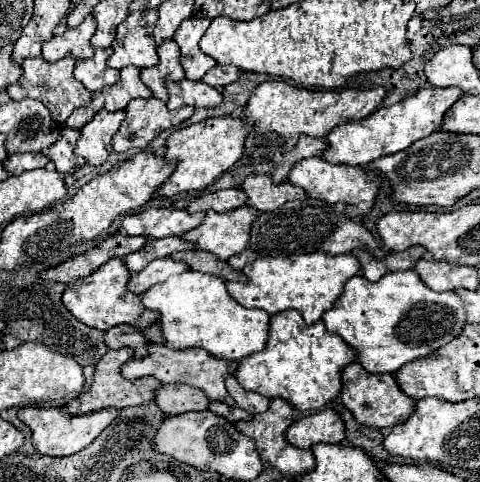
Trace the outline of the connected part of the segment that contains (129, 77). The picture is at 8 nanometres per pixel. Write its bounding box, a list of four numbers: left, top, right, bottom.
[102,66,152,112]

